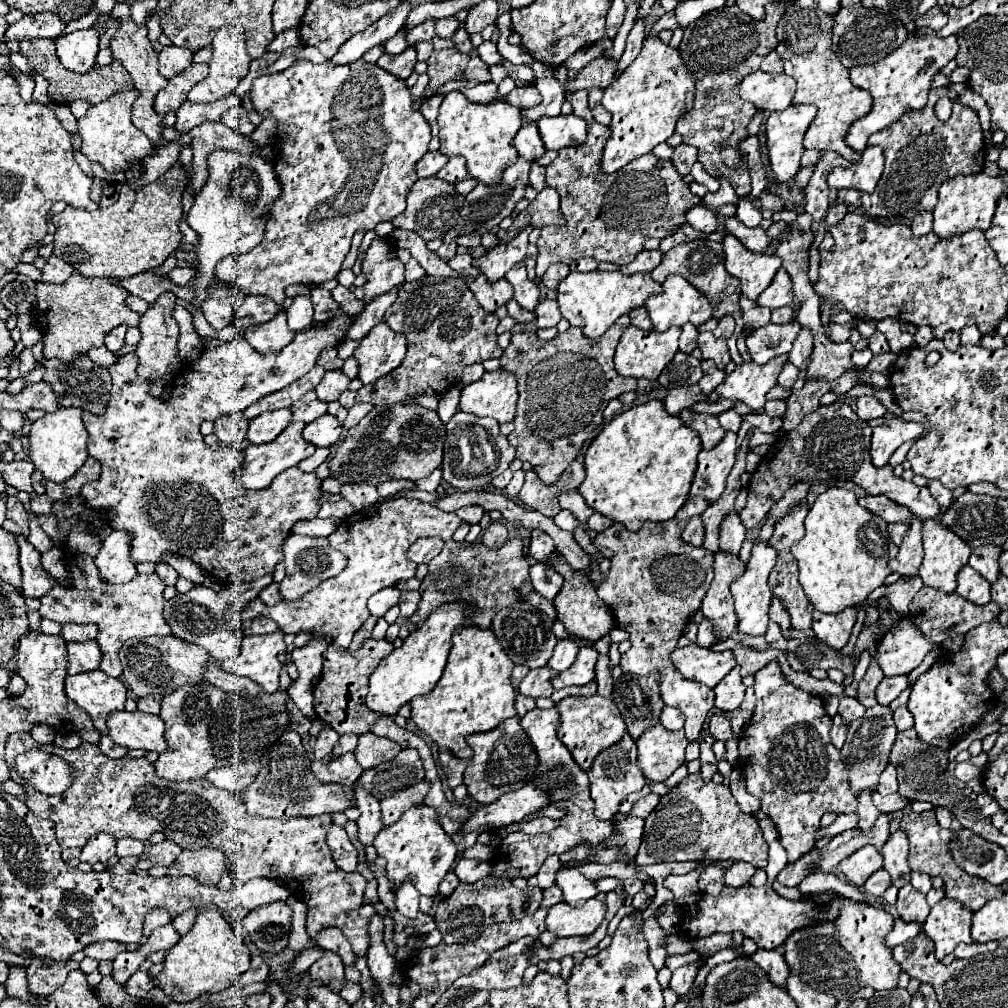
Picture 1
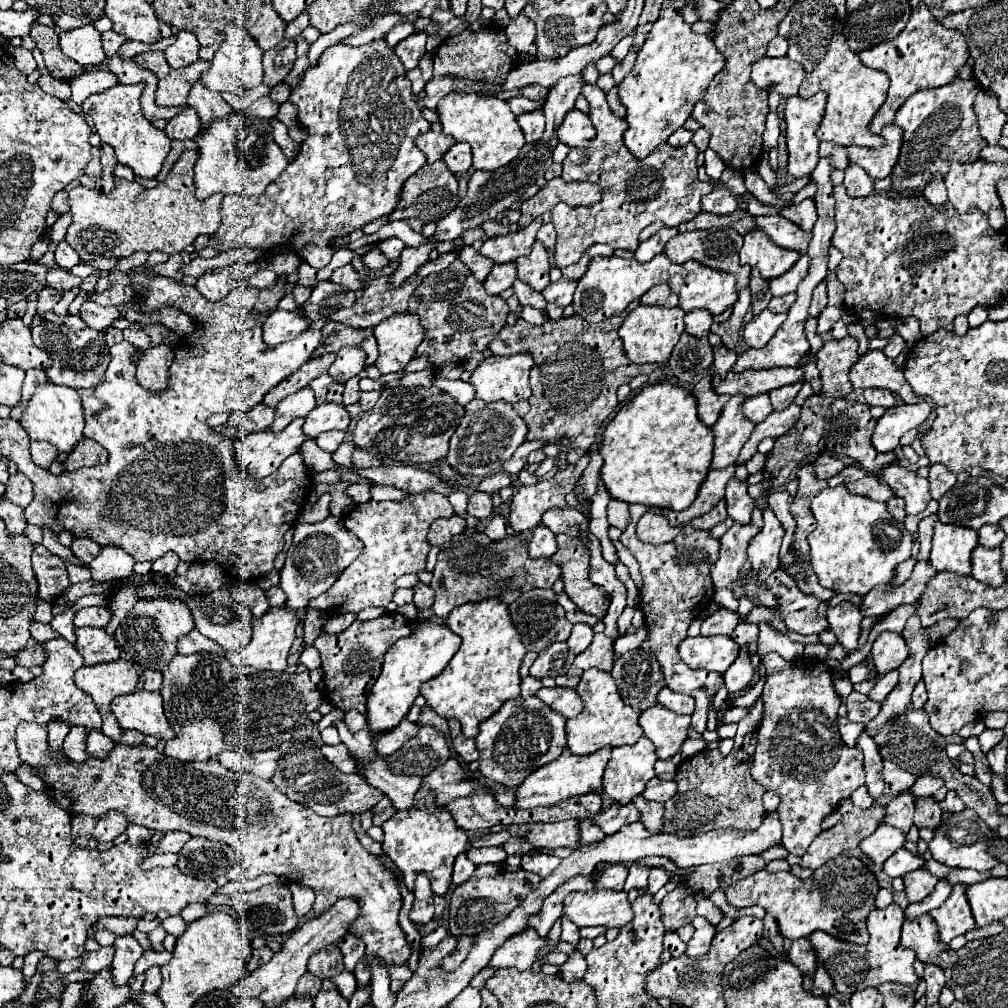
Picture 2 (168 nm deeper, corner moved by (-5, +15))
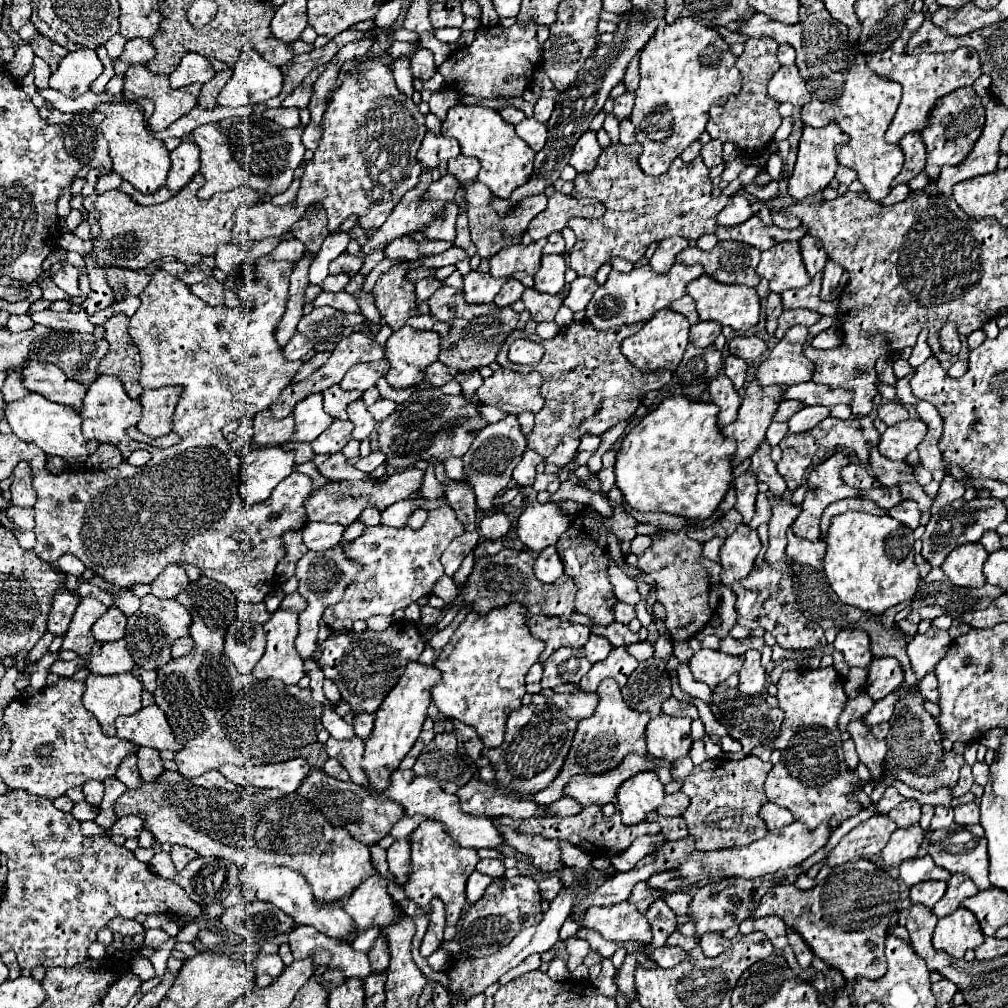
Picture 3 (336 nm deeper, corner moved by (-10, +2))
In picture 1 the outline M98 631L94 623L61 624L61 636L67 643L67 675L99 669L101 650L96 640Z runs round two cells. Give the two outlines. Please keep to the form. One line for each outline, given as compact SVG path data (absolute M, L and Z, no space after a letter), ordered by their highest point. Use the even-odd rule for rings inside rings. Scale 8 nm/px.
M66 622L61 624L61 636L67 642L87 642L95 640L98 634L98 626L94 623L78 624Z
M97 640L67 642L67 675L81 674L99 669L101 650Z

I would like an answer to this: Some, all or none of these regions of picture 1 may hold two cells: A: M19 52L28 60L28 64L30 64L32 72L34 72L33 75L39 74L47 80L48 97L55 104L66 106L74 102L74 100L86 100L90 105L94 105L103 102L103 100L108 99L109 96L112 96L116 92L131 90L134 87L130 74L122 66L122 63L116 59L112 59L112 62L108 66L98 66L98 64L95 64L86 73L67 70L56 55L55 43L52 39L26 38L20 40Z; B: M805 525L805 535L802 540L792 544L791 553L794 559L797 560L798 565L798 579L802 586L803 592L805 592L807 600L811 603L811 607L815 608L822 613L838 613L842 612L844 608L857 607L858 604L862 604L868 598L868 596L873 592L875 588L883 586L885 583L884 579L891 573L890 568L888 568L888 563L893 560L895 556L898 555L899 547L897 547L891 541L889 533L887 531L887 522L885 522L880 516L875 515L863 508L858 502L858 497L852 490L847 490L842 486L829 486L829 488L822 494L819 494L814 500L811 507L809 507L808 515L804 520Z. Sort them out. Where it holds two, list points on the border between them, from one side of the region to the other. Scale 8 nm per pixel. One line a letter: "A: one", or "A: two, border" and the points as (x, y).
A: one
B: one

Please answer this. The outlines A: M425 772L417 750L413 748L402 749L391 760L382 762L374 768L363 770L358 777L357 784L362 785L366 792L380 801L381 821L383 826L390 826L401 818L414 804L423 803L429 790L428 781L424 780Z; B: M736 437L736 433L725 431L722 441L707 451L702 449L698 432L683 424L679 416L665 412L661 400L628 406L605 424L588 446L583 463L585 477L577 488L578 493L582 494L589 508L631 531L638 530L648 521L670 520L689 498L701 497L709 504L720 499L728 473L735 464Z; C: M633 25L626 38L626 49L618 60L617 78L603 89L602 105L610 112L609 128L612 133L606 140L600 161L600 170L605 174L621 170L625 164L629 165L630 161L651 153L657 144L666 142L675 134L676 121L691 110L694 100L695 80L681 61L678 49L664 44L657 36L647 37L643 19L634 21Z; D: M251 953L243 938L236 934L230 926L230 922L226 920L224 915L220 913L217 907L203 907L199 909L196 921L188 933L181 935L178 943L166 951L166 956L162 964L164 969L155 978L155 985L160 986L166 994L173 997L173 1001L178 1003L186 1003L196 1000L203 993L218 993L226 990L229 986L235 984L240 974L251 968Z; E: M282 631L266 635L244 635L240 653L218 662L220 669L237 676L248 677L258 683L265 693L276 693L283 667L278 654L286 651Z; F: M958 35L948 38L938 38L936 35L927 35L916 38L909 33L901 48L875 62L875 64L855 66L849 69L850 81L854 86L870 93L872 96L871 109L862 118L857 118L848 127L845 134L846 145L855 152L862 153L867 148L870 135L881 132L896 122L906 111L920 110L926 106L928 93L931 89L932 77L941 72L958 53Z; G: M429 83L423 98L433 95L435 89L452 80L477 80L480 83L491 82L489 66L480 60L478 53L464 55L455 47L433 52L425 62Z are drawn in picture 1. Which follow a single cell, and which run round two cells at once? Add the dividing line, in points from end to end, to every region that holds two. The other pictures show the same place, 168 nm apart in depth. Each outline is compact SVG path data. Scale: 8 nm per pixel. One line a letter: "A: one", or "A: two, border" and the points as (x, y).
A: two, border (423, 780), (411, 783), (380, 801)
B: two, border (703, 449), (696, 456), (696, 467), (688, 490), (689, 497)
C: two, border (646, 36), (640, 51), (617, 75)
D: one
E: one
F: one
G: one

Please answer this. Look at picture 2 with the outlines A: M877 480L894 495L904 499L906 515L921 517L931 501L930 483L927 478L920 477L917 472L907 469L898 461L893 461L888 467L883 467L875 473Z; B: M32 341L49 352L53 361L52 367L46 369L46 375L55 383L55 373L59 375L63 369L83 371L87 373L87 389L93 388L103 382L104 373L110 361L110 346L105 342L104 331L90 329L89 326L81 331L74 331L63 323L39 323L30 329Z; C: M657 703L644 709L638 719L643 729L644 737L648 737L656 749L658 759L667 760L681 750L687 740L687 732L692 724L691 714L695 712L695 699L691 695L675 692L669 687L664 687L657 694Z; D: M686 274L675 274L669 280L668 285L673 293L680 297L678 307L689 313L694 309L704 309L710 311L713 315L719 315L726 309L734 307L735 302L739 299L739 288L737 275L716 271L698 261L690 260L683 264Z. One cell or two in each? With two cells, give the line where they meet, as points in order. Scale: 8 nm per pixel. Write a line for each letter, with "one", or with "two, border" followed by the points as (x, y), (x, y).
A: one
B: one
C: two, border (658, 703), (674, 710), (689, 716)
D: one

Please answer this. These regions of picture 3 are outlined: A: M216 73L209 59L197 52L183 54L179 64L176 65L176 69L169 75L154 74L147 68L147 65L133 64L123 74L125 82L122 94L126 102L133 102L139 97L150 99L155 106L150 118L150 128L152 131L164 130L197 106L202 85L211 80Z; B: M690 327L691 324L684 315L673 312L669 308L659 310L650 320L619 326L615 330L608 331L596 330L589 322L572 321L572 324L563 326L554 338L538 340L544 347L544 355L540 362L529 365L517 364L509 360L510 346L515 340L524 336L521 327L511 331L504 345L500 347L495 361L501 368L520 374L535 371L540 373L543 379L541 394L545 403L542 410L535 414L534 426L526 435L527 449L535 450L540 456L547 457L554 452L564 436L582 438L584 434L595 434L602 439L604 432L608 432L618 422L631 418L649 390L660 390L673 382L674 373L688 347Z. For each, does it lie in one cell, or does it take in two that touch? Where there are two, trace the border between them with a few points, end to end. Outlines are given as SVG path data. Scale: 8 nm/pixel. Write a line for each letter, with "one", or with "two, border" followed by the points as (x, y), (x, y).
A: two, border (169, 75), (169, 84), (173, 88), (182, 87), (194, 82), (198, 82), (201, 85)
B: two, border (645, 321), (642, 327), (620, 344), (621, 353), (643, 373), (668, 369), (673, 374)

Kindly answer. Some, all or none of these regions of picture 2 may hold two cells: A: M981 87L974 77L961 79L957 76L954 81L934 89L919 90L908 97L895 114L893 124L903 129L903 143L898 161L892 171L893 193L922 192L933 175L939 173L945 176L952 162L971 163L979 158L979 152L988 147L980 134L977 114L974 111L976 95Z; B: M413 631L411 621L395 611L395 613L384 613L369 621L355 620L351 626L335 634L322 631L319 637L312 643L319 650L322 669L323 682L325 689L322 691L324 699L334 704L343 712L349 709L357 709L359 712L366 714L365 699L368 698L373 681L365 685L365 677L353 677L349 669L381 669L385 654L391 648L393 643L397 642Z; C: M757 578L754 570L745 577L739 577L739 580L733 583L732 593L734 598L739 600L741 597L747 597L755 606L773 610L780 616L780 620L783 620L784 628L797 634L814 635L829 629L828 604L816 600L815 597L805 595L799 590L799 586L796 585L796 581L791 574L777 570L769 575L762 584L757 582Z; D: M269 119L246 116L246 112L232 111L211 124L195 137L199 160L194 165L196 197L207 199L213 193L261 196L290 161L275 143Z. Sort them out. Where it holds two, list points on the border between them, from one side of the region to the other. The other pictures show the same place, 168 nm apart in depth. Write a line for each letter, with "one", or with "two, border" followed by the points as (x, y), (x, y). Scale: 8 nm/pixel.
A: one
B: one
C: one
D: one

